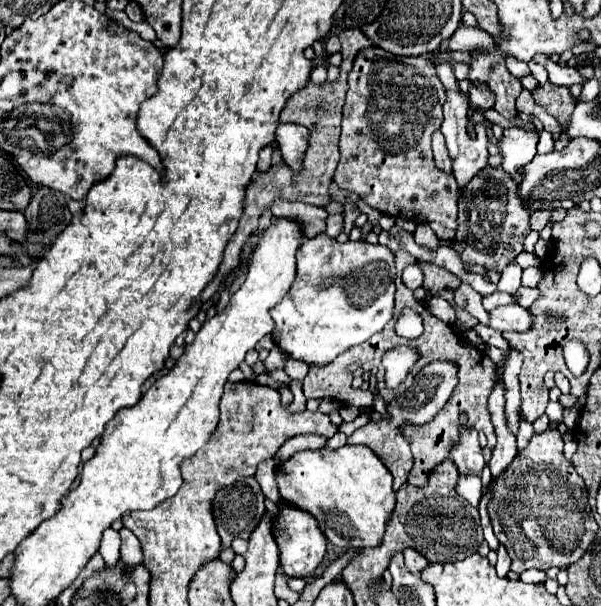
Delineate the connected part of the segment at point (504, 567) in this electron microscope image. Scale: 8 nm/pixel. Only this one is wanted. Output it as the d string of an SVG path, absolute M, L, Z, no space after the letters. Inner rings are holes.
M498 546L498 562L496 562L496 572L498 576L506 576L510 572L510 558L508 552L504 550L504 546Z

